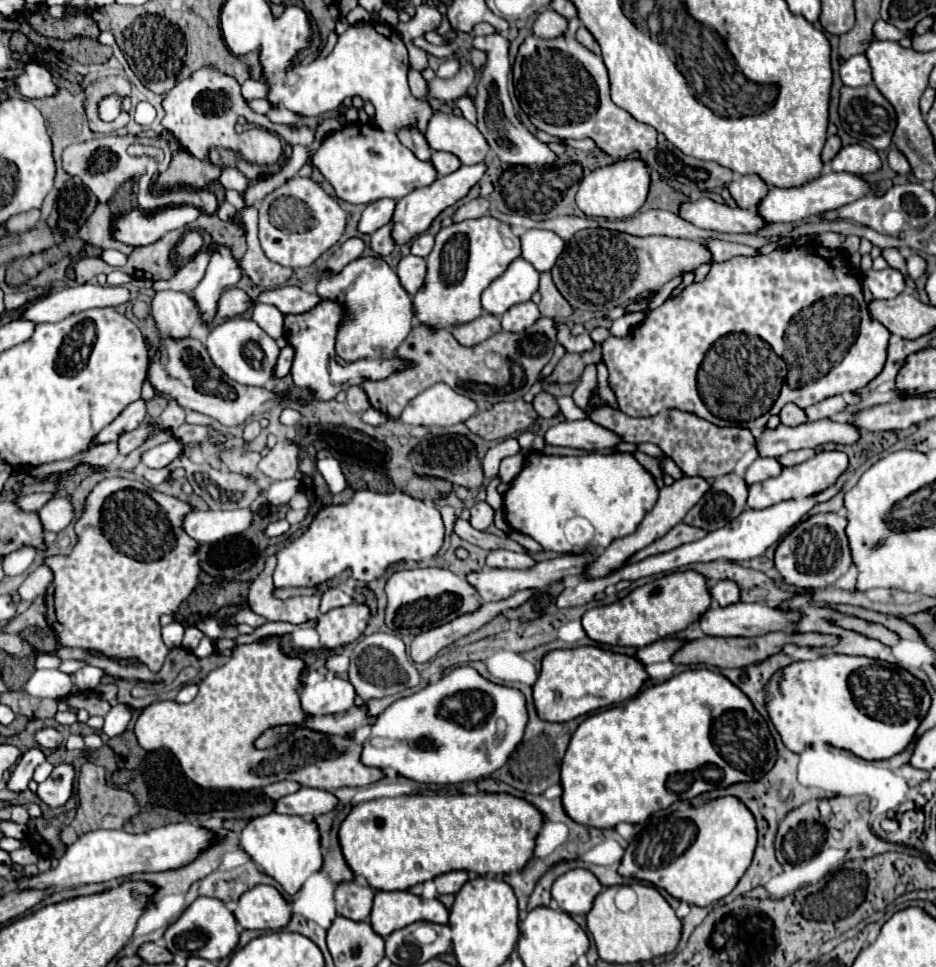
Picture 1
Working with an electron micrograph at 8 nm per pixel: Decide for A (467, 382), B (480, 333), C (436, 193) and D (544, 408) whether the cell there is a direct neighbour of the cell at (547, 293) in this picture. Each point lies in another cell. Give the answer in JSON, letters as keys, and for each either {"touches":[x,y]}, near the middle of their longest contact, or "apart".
{"A":{"touches":[549,317]},"B":"apart","C":"apart","D":"apart"}

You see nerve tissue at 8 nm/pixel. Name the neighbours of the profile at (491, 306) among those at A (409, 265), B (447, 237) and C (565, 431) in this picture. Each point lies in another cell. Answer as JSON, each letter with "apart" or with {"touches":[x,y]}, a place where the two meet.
{"A":"apart","B":{"touches":[493,280]},"C":"apart"}

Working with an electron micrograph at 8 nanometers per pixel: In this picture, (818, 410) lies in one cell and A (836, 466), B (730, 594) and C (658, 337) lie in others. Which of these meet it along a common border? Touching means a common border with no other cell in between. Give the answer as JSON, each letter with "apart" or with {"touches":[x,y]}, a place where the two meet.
{"A":"apart","B":"apart","C":{"touches":[822,400]}}

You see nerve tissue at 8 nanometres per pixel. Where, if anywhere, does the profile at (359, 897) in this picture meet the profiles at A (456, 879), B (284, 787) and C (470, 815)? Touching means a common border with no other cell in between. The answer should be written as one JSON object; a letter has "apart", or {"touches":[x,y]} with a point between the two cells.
{"A":"apart","B":"apart","C":{"touches":[370,886]}}

